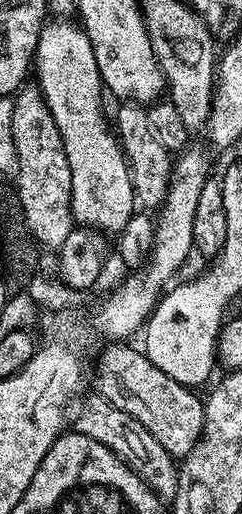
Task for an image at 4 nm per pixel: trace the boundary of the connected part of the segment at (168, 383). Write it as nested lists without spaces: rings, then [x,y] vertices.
[[[117,340],[101,354],[101,388],[99,394],[116,408],[133,416],[148,432],[163,444],[174,460],[184,460],[201,439],[205,423],[205,404],[196,398],[190,387],[177,383],[155,366],[145,354],[133,344]]]

